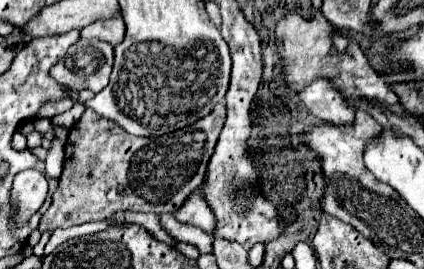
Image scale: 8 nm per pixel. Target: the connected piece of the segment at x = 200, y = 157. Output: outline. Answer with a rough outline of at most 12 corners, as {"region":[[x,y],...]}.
{"region":[[86,108],[38,230],[174,212],[224,120],[162,138]]}

